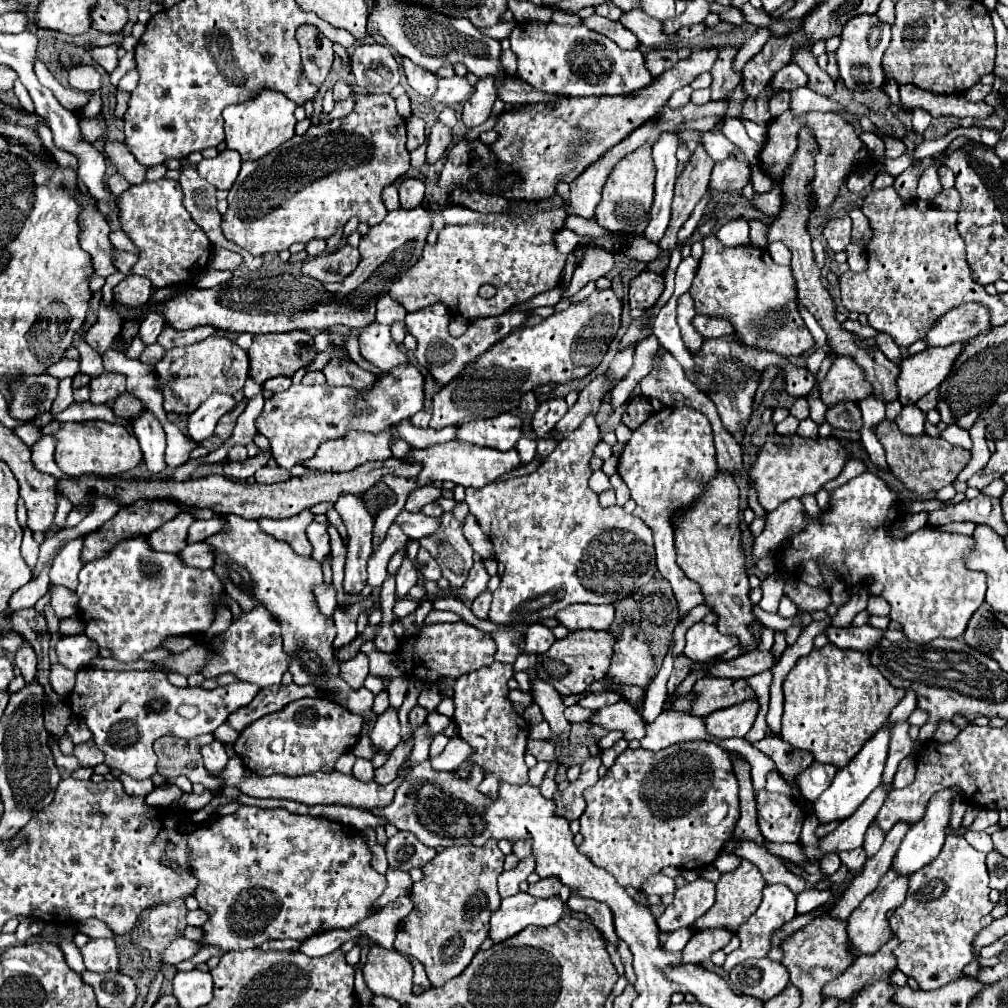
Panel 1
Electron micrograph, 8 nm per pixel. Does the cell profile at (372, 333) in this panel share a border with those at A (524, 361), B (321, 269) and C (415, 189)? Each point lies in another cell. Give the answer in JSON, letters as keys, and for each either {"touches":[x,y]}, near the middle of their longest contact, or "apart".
{"A":"apart","B":"apart","C":"apart"}

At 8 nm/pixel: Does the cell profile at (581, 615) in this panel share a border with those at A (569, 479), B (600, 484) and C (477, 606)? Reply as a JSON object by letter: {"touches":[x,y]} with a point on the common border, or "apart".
{"A":{"touches":[584,603]},"B":"apart","C":"apart"}

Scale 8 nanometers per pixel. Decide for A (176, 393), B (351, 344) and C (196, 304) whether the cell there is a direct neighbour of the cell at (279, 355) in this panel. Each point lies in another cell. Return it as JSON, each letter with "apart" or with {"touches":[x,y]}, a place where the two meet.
{"A":{"touches":[248,362]},"B":"apart","C":{"touches":[280,332]}}

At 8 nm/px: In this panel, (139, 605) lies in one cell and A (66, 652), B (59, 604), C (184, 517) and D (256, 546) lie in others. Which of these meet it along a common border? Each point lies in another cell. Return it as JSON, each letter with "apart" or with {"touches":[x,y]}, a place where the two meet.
{"A":{"touches":[91,639]},"B":{"touches":[78,601]},"C":{"touches":[158,549]},"D":{"touches":[220,579]}}

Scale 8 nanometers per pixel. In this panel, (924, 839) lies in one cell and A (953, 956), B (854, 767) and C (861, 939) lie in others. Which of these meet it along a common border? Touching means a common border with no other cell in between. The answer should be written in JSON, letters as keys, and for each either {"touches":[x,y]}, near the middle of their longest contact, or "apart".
{"A":{"touches":[933,860]},"B":"apart","C":{"touches":[898,871]}}

